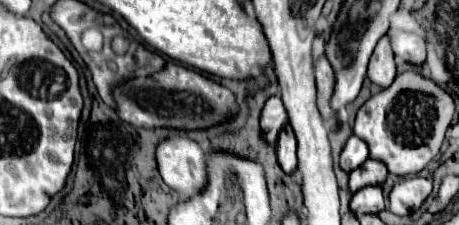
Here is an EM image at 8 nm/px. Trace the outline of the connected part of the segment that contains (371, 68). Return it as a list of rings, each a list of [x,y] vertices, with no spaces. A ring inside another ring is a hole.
[[[382,37],[372,53],[372,59],[370,59],[370,65],[368,65],[368,79],[386,89],[392,85],[396,77],[396,65],[394,65],[394,53],[390,51],[390,43],[386,37]]]

